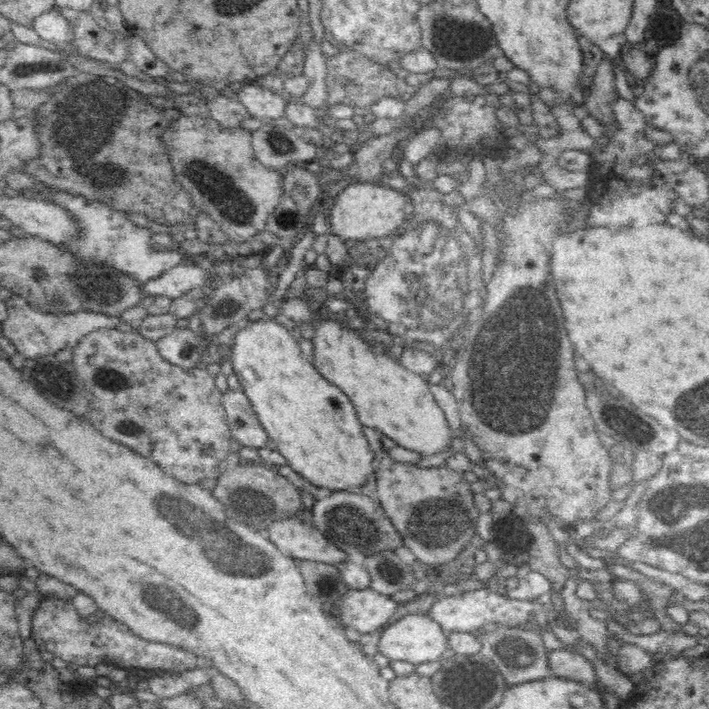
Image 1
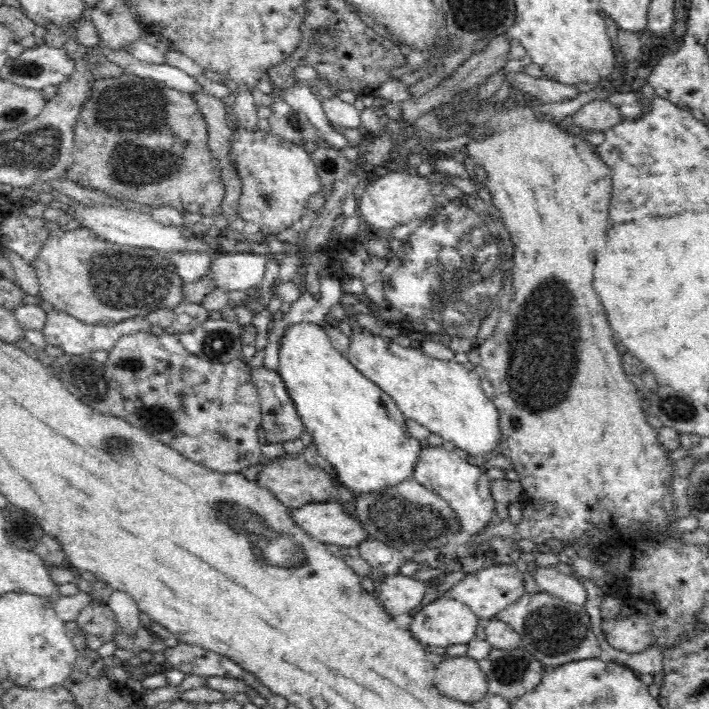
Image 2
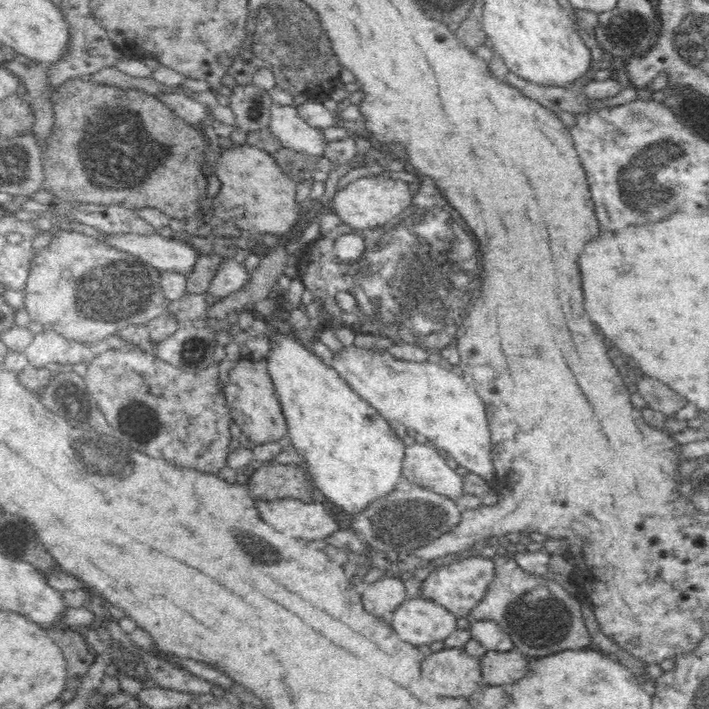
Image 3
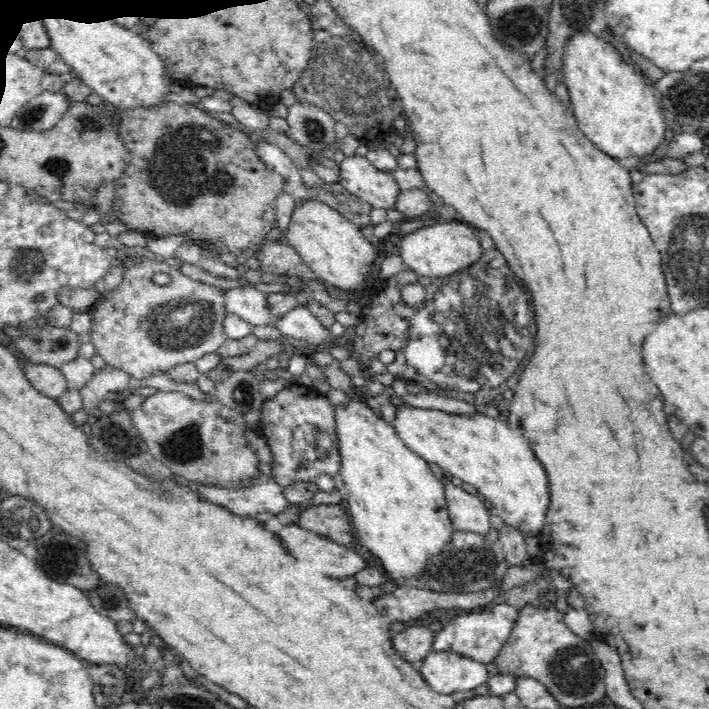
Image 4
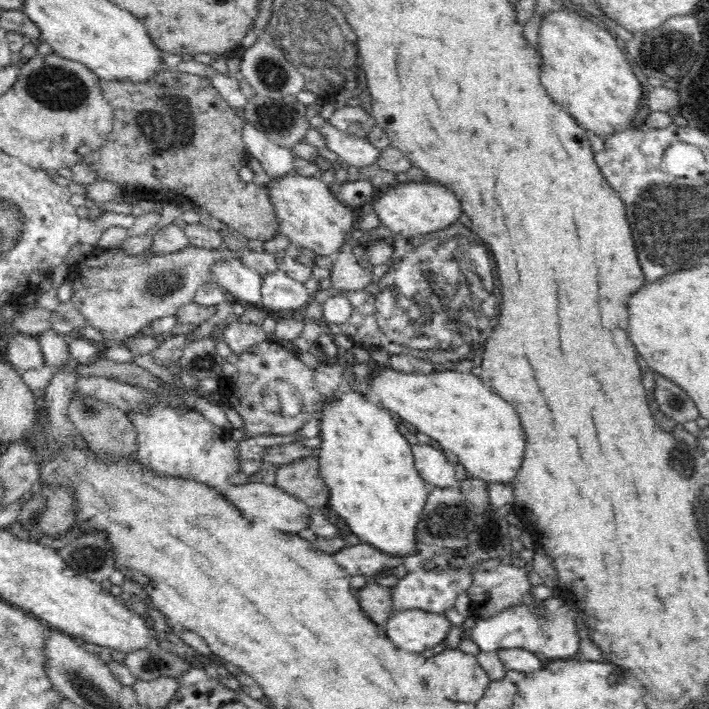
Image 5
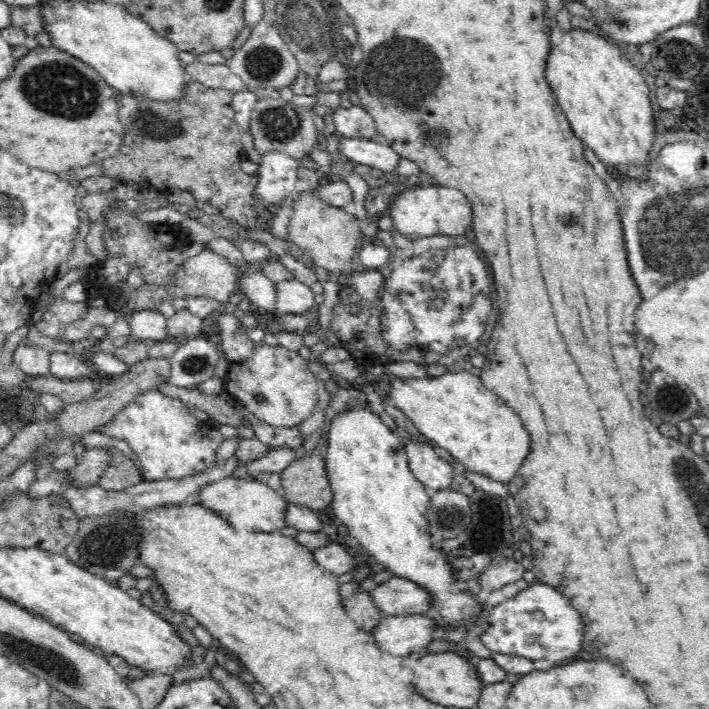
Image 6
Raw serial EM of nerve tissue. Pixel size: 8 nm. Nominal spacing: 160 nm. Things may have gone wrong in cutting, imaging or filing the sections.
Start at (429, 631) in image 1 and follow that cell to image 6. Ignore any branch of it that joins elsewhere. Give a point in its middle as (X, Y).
(401, 636)

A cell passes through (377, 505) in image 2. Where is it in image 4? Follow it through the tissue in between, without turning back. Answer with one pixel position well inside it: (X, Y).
(470, 563)

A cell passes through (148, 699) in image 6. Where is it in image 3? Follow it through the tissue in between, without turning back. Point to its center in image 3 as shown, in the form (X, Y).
(156, 699)

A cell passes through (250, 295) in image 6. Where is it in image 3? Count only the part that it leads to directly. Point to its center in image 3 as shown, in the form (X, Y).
(167, 255)

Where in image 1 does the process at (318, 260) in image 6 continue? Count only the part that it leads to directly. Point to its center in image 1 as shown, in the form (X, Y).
(218, 166)

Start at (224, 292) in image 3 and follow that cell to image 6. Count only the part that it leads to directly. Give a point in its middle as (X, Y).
(292, 297)

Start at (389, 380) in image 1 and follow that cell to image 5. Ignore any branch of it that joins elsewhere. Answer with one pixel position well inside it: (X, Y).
(454, 408)

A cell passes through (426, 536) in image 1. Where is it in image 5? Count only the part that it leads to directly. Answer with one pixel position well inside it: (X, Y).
(437, 471)

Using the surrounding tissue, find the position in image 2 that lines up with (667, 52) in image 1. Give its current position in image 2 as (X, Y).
(688, 28)

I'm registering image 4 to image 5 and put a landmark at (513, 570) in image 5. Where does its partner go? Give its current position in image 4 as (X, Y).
(540, 616)

